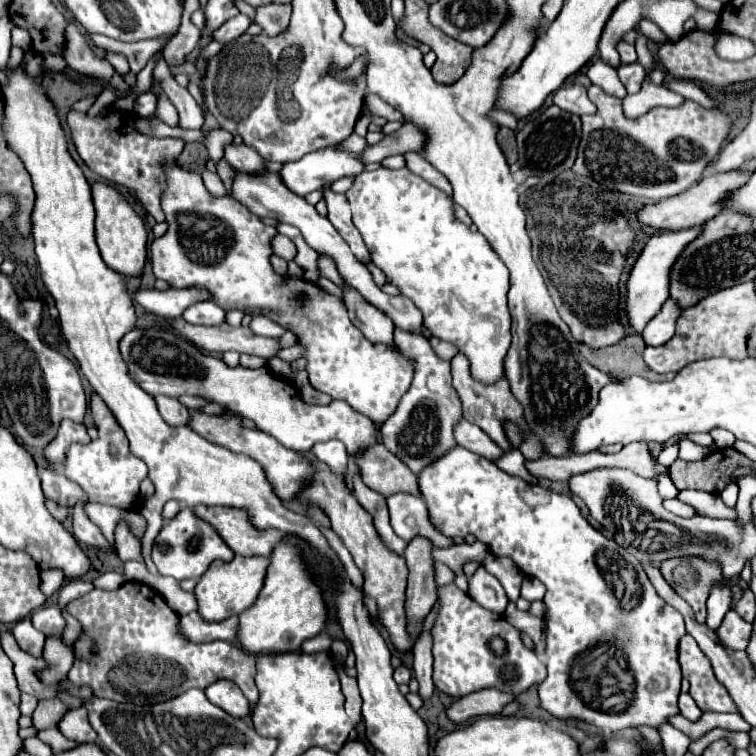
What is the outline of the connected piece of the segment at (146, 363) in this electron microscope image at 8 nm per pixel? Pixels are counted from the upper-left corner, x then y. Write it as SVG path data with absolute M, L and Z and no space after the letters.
M133 329L129 333L125 333L125 337L119 341L119 351L123 361L129 365L129 375L131 379L149 395L167 395L167 397L181 397L181 395L199 395L205 397L213 403L221 403L227 407L227 411L237 413L245 419L255 421L257 429L273 435L281 445L285 445L287 449L293 451L309 451L317 441L329 441L329 439L339 439L345 443L349 453L361 453L365 447L377 443L377 429L375 425L361 413L353 411L349 405L345 405L343 401L331 401L329 405L305 405L299 397L295 387L283 379L283 377L273 377L273 373L269 369L245 369L245 367L227 367L221 359L211 357L201 353L195 345L191 345L189 341L173 335L173 333L165 333L165 331L155 331L155 329Z

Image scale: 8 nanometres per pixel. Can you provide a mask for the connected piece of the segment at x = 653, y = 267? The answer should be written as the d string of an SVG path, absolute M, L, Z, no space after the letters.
M693 227L687 231L665 231L659 235L653 235L647 245L643 247L641 255L637 257L629 279L627 279L627 299L625 299L625 315L627 315L627 329L629 333L639 335L645 325L649 323L649 319L657 313L657 309L661 309L661 305L667 301L669 293L667 293L667 285L669 285L669 269L673 265L673 261L677 259L677 253L681 253L681 249L685 249L685 245L689 241L693 241L699 235L701 227Z

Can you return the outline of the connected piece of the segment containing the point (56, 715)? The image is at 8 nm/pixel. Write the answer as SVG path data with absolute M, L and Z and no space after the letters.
M45 699L39 701L35 713L33 713L33 725L37 729L47 729L47 727L55 727L59 723L59 719L63 717L63 713L67 711L67 707L61 703L61 699Z

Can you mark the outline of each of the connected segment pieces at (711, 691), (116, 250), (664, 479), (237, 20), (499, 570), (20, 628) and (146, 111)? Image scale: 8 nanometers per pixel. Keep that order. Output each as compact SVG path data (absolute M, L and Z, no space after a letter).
M683 635L679 639L677 651L683 677L691 683L689 695L695 699L697 707L705 713L737 713L737 705L729 697L727 689L715 679L713 669L709 669L709 661L705 661L691 635Z
M93 183L93 203L95 203L95 229L97 229L97 245L101 251L103 261L113 271L125 277L137 277L143 273L145 259L147 259L147 229L143 219L135 213L131 203L111 185L107 183Z
M669 473L659 475L657 483L659 483L659 493L661 493L665 499L667 499L667 497L677 497L677 495L679 495L679 491L675 489L675 485L673 485L673 481L671 481Z
M237 15L237 17L229 19L225 25L221 25L219 29L213 31L213 41L231 43L231 41L235 41L239 35L243 35L249 25L251 25L251 21L249 21L245 15Z
M487 555L487 559L481 563L485 567L485 571L489 571L491 575L495 575L499 579L499 583L503 585L507 597L511 601L519 599L519 587L523 581L523 573L521 569L517 569L517 565L513 565L511 559L497 559L493 555Z
M29 621L15 623L11 633L22 650L34 656L40 656L43 653L45 635L41 631L37 631Z
M147 91L147 93L143 93L143 95L137 97L133 111L135 111L139 117L147 117L147 115L153 115L155 109L157 109L157 95L151 93L151 91Z

